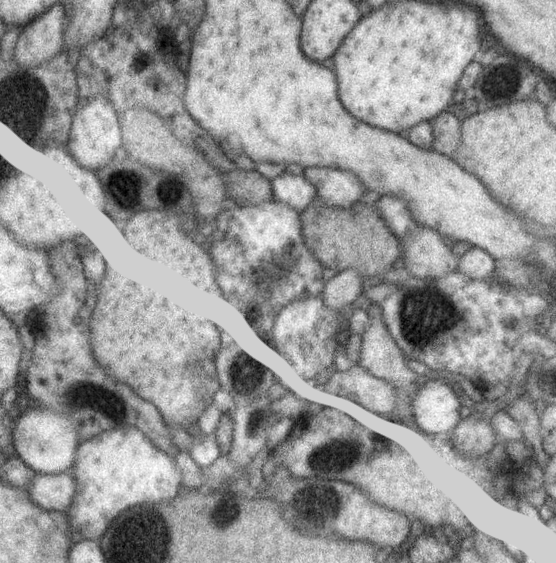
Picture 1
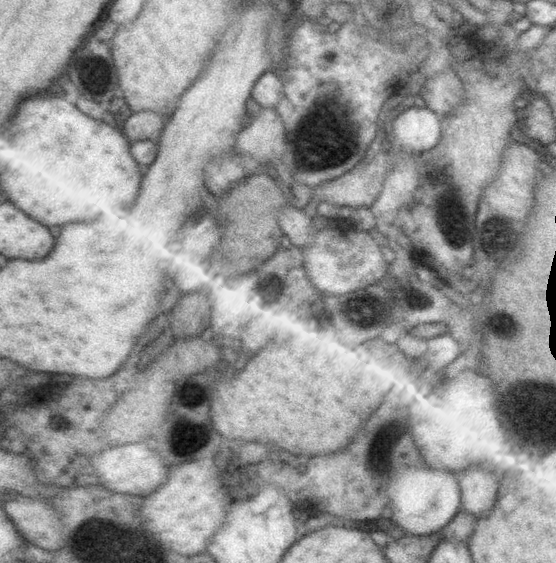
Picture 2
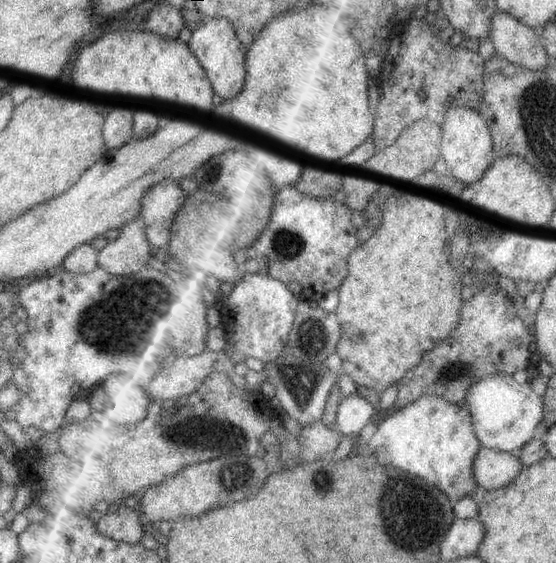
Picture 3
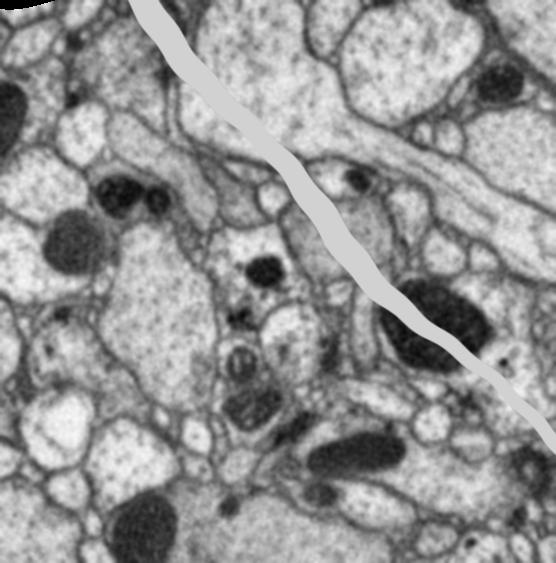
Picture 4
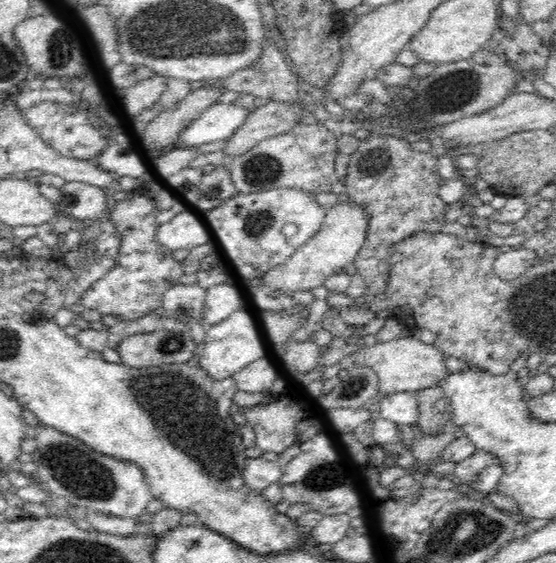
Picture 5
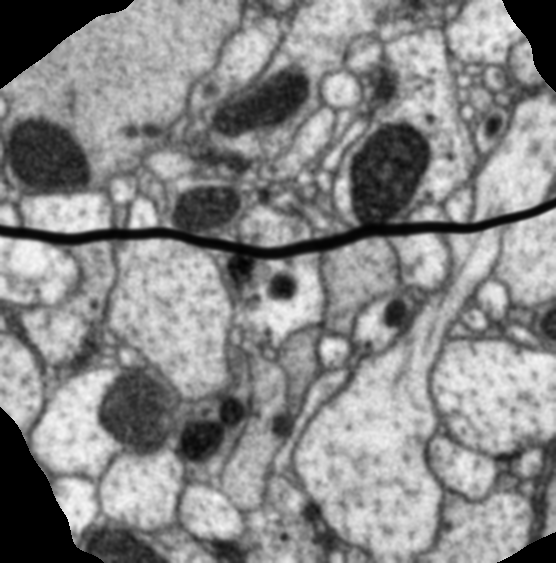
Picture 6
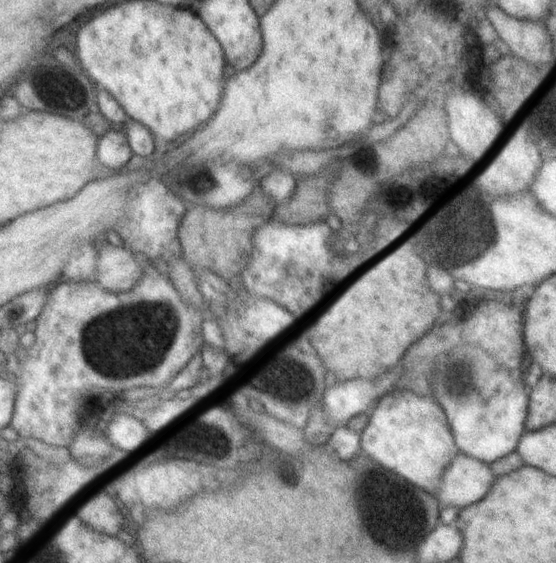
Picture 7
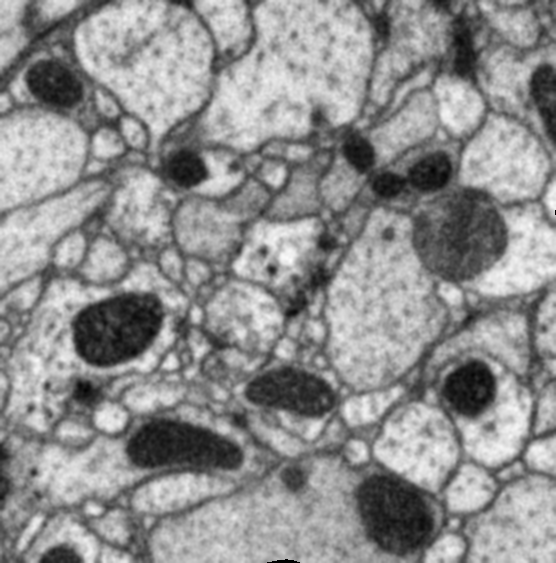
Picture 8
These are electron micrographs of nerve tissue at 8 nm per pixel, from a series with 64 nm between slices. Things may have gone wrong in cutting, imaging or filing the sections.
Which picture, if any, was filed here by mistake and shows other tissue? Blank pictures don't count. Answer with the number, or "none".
5

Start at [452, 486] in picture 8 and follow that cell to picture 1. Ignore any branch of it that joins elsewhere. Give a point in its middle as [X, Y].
[52, 492]

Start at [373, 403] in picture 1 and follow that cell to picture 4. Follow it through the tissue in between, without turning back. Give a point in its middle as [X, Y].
[381, 400]

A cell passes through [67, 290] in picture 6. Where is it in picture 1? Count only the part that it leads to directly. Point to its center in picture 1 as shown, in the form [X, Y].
[45, 441]

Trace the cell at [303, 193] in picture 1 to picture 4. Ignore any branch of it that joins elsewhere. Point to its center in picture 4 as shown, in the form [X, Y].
[272, 199]

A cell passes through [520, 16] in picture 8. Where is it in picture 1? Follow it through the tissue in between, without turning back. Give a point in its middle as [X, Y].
[41, 42]

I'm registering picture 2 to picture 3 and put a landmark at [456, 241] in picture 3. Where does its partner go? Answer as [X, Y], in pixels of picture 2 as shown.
[255, 448]

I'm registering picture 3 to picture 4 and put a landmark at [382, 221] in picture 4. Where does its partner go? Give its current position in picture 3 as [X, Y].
[185, 214]

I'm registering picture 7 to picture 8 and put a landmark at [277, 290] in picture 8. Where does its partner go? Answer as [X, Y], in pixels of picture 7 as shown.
[291, 304]

